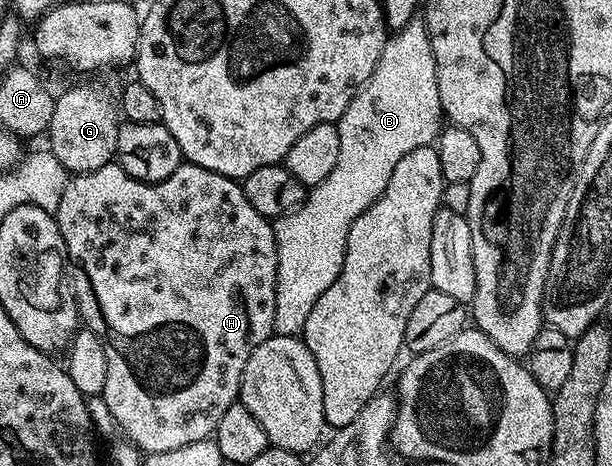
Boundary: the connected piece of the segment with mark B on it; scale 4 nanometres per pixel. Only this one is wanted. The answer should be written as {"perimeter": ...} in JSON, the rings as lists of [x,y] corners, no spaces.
{"perimeter":[[[420,16],[414,17],[401,29],[396,30],[386,40],[383,55],[379,55],[379,63],[367,79],[367,83],[351,99],[347,111],[340,121],[336,122],[339,131],[339,163],[335,163],[335,171],[323,179],[323,183],[312,186],[306,192],[305,202],[294,213],[276,218],[273,234],[277,240],[277,286],[275,287],[275,323],[273,332],[278,337],[295,337],[295,317],[307,317],[299,311],[311,311],[315,307],[313,293],[323,295],[335,279],[339,279],[339,271],[343,267],[347,235],[351,231],[351,223],[383,195],[383,187],[387,187],[387,179],[391,179],[391,171],[395,171],[395,163],[403,159],[411,151],[424,145],[433,145],[437,134],[443,128],[443,114],[439,103],[439,83],[435,71],[435,55],[431,51],[431,39],[427,35],[427,27]]]}

